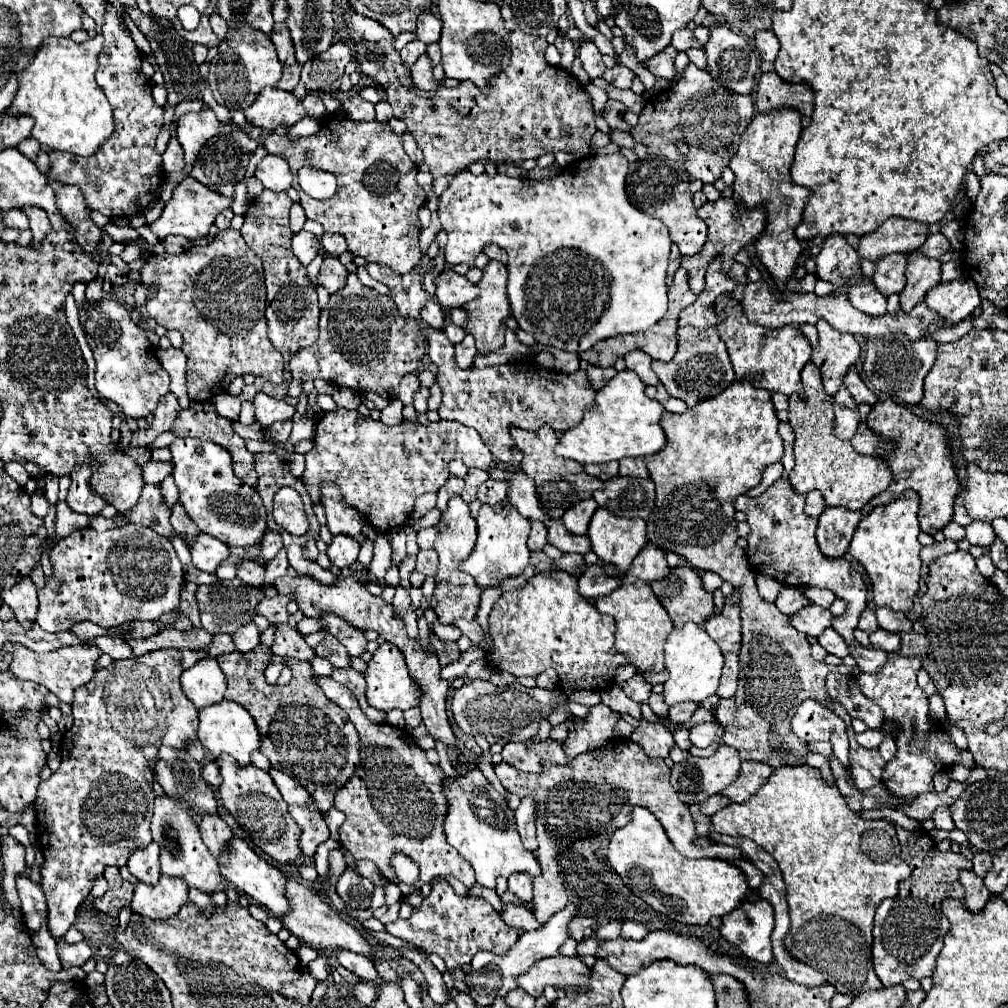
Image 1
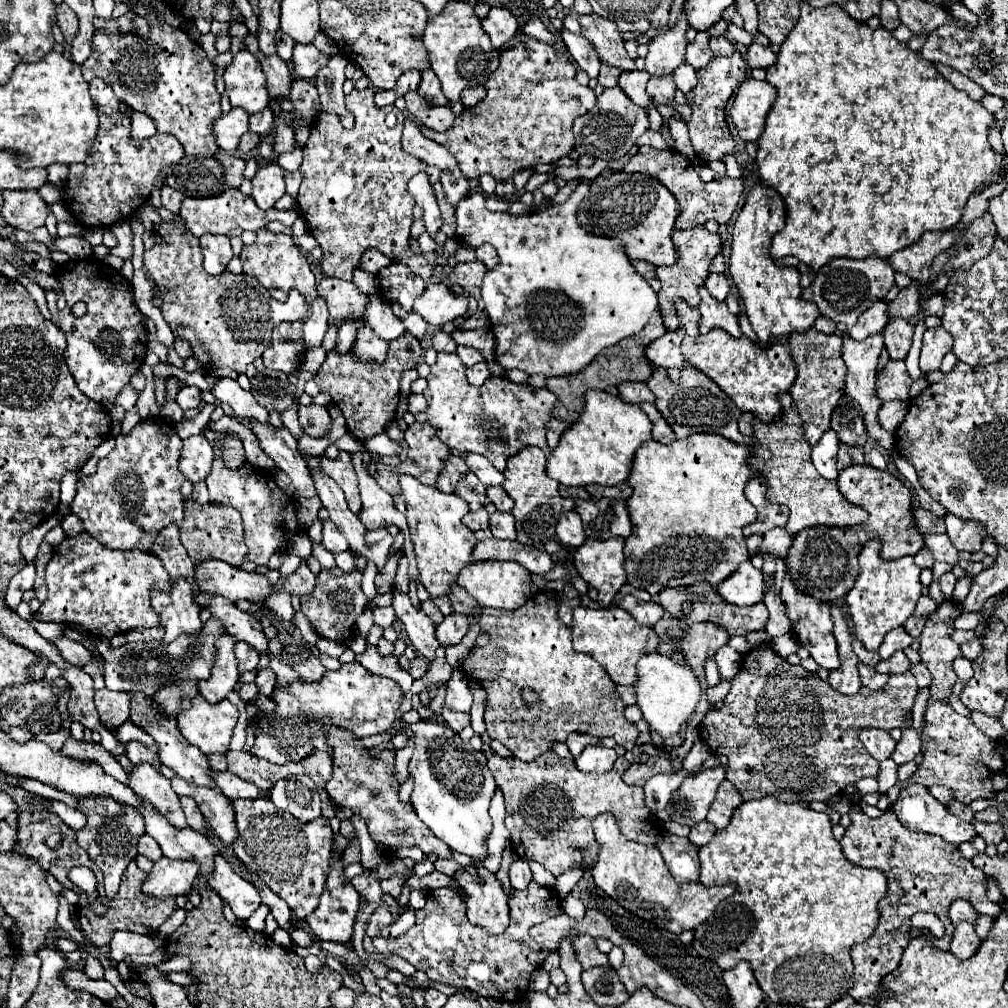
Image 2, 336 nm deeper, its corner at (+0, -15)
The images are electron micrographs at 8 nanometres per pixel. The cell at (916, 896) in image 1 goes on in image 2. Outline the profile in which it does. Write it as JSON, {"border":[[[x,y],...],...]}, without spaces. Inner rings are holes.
{"border":[[[851,805],[849,817],[851,825],[841,837],[845,857],[861,867],[879,867],[889,881],[889,891],[879,901],[881,917],[875,933],[851,951],[855,961],[855,985],[849,995],[855,999],[891,997],[891,991],[881,985],[881,981],[887,973],[897,969],[901,953],[909,941],[919,935],[919,929],[911,927],[911,915],[927,911],[935,913],[941,921],[947,923],[947,911],[955,899],[971,901],[981,915],[989,917],[999,917],[1005,913],[1005,909],[987,897],[987,885],[983,883],[985,875],[959,853],[959,847],[949,847],[949,843],[937,835],[909,831],[901,825],[891,809],[887,809],[881,819],[871,819],[861,811],[859,805]]]}

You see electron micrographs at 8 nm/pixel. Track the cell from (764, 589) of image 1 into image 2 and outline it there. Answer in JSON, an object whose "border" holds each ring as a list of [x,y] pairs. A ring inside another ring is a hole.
{"border":[[[751,561],[739,565],[733,577],[727,577],[727,581],[719,583],[717,587],[723,599],[733,605],[759,603],[763,599],[763,589],[765,589],[765,577],[759,569],[751,565]]]}

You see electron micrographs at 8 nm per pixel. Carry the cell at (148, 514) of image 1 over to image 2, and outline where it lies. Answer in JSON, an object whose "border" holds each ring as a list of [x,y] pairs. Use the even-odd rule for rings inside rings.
{"border":[[[161,417],[139,421],[129,435],[117,435],[113,451],[99,461],[97,473],[77,483],[77,495],[71,513],[77,515],[85,531],[109,549],[147,551],[161,529],[169,523],[181,523],[185,501],[179,493],[185,475],[177,469],[183,441],[173,425]]]}

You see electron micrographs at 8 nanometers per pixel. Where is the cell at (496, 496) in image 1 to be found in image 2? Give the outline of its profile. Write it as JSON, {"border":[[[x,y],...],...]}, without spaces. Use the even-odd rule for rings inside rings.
{"border":[[[481,509],[477,513],[467,513],[463,517],[463,523],[473,529],[473,531],[479,531],[479,529],[487,529],[489,527],[489,511],[487,509]]]}

